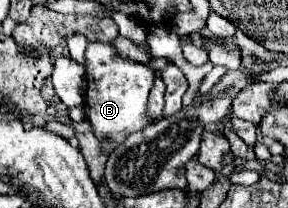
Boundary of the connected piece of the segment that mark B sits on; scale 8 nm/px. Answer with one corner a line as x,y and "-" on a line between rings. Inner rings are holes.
89,43
87,47
87,91
85,91
85,115
93,127
93,133
101,141
101,149
109,155
127,135
143,129
147,121
147,97
155,73
141,63
127,61
115,55
115,49
107,43

